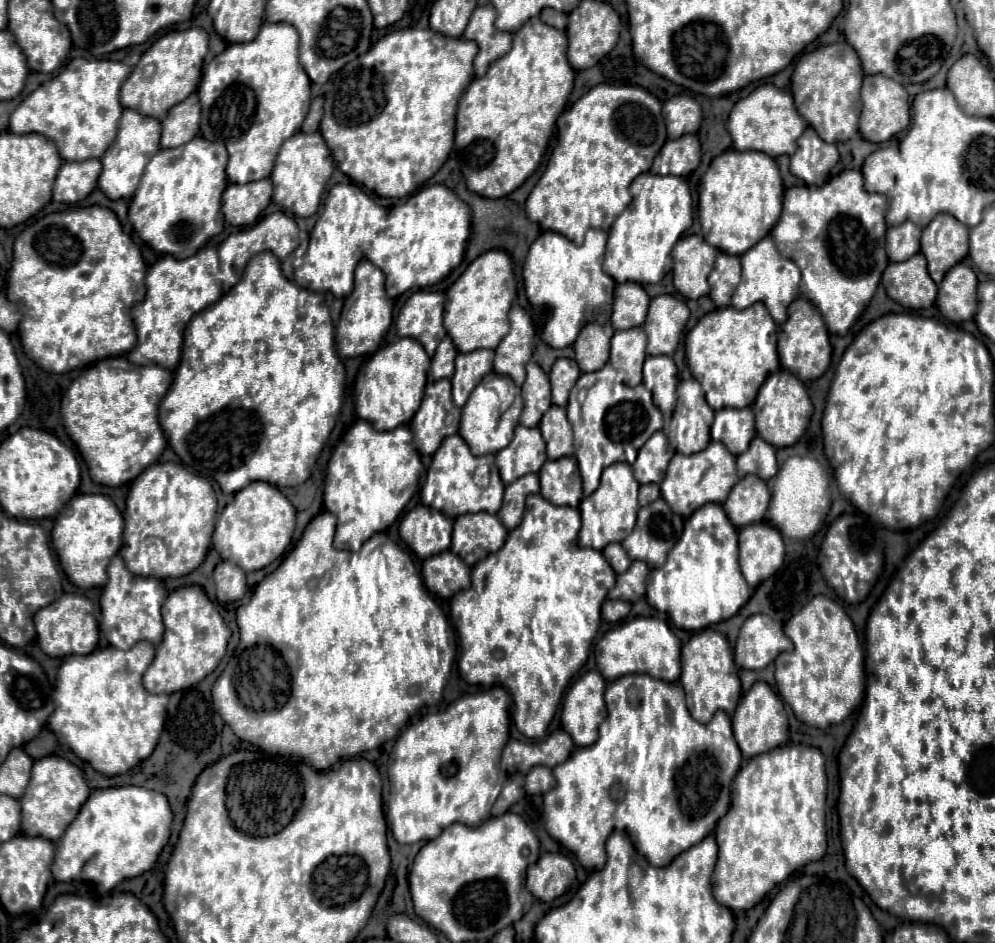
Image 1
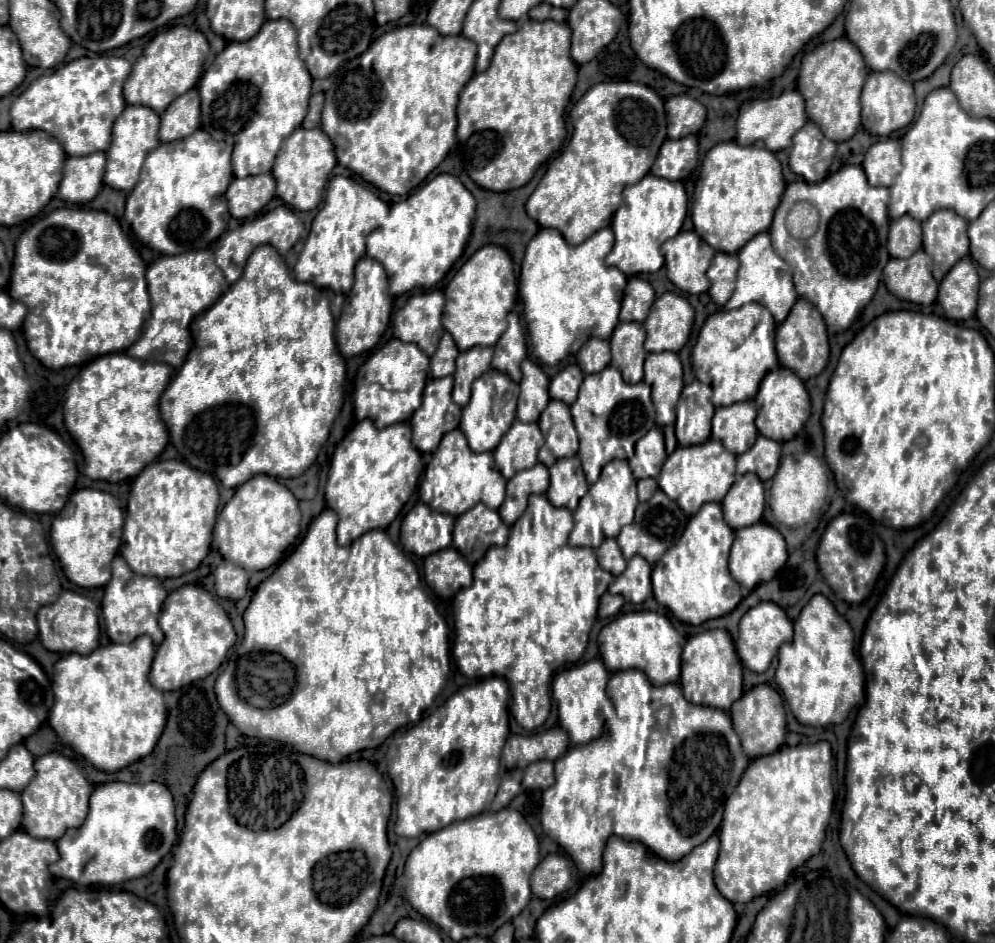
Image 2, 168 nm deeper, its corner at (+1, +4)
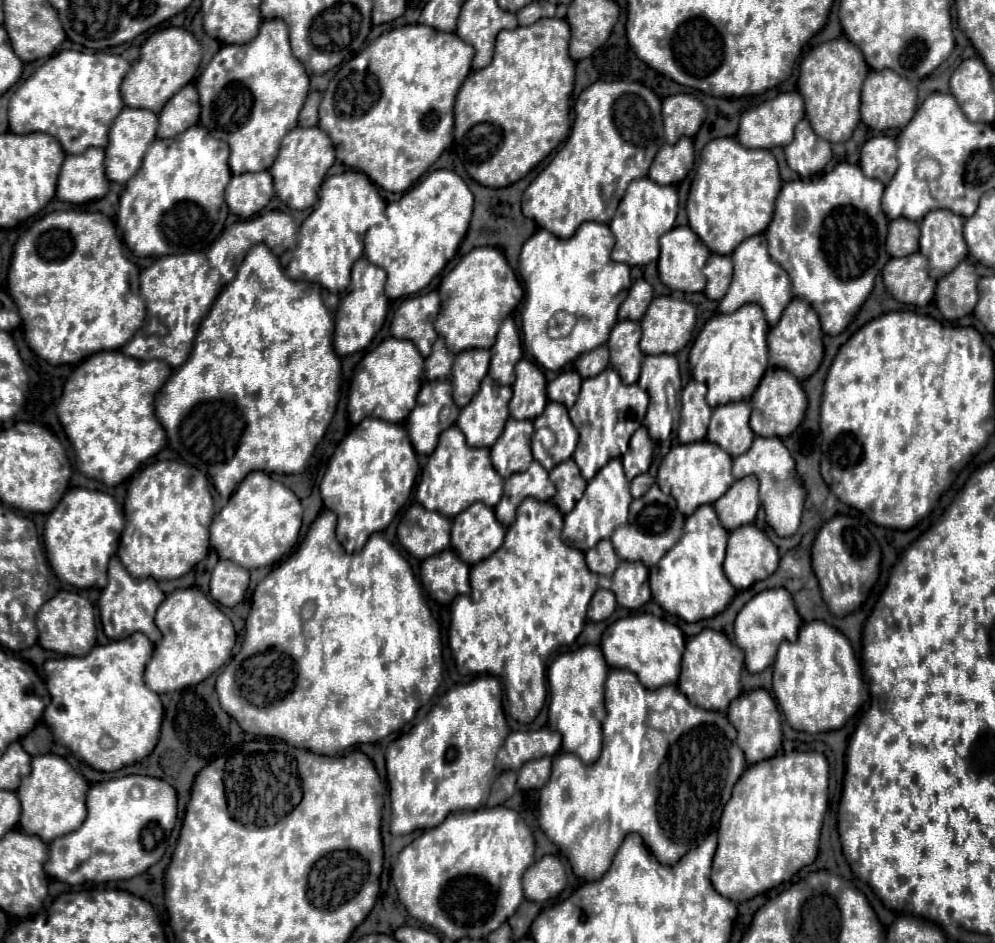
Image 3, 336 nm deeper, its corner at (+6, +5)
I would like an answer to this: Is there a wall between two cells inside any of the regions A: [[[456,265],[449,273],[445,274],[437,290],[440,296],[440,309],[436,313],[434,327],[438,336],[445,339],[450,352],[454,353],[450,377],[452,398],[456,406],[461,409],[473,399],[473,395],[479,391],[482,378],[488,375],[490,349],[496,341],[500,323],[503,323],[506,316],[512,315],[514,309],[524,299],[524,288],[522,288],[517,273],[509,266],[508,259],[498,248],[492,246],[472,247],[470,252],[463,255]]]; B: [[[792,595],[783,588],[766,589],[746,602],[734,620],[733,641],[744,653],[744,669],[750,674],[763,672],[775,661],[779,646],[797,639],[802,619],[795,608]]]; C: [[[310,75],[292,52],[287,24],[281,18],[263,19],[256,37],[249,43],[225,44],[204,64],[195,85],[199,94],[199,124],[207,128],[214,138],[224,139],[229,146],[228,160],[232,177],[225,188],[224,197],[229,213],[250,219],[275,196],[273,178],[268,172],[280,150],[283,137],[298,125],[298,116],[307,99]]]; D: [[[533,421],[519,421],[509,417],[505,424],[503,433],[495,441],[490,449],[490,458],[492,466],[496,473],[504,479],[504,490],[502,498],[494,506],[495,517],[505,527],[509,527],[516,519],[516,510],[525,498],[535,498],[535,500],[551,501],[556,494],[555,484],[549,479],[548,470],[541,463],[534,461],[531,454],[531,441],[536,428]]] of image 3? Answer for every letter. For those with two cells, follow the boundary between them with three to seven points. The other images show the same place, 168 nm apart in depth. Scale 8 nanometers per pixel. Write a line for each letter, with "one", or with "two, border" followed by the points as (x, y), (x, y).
A: two, border (489, 349), (473, 347), (461, 350), (454, 355)
B: one
C: two, border (267, 171), (264, 169), (232, 175)
D: two, border (533, 460), (524, 470), (515, 471), (504, 479)

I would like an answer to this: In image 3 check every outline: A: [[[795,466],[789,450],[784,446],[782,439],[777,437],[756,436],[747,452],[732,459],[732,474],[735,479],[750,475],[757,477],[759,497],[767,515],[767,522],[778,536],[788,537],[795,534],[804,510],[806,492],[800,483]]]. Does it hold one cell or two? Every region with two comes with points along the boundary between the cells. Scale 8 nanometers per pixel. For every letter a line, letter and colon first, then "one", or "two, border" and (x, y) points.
A: one

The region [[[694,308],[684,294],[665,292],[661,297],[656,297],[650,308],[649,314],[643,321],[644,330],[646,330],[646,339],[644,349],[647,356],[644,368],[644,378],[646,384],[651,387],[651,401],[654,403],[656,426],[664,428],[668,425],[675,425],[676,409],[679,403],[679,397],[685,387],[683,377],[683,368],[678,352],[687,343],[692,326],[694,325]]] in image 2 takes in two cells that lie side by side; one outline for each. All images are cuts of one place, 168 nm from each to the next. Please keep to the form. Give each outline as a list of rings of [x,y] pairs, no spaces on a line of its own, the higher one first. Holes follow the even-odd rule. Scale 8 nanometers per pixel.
[[[665,292],[656,297],[643,321],[647,353],[679,352],[687,343],[694,325],[694,308],[684,294]]]
[[[672,351],[647,353],[643,368],[643,381],[652,389],[651,401],[656,410],[656,426],[660,428],[674,426],[677,404],[685,387],[678,353]]]

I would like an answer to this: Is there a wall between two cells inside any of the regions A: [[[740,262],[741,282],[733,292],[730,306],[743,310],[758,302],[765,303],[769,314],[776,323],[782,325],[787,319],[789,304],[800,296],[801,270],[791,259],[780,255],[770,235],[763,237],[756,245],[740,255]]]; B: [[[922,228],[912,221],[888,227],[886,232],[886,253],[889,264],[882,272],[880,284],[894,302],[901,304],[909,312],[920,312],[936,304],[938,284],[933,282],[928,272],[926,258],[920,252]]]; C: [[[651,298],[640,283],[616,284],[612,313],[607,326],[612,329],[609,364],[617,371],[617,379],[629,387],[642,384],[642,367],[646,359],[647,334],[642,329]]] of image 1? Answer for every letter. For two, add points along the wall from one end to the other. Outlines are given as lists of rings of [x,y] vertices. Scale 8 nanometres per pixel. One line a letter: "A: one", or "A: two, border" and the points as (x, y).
A: one
B: two, border (919, 252), (912, 254), (904, 260), (890, 262)
C: two, border (641, 326), (627, 328), (613, 331)

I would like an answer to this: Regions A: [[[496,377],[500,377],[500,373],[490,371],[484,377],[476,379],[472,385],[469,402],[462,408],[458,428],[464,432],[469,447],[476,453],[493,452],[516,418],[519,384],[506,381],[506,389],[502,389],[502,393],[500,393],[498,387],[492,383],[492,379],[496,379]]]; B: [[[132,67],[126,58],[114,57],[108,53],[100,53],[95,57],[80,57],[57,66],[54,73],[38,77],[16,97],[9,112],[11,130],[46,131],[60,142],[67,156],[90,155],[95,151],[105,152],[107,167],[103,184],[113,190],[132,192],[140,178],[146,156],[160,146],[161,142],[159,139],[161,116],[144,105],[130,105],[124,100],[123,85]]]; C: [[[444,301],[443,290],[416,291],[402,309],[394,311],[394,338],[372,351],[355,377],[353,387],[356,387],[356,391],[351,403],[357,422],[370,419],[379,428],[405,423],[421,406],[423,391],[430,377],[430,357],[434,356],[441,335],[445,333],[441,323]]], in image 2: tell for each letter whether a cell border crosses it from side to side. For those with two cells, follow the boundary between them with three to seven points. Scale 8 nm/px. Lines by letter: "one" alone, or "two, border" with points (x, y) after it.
A: one
B: two, border (126, 104), (112, 123), (110, 142), (108, 148), (104, 151)
C: two, border (394, 338), (397, 337), (413, 342), (430, 356)

